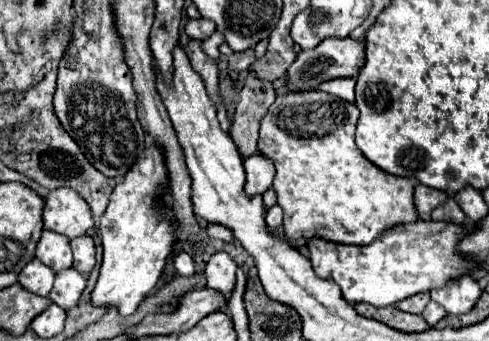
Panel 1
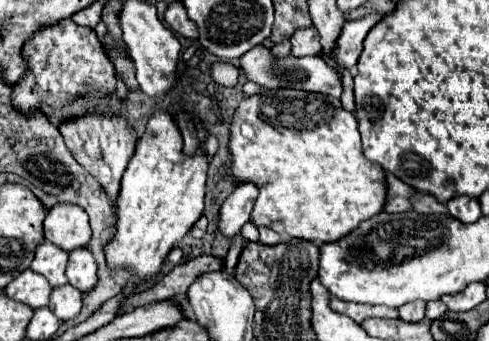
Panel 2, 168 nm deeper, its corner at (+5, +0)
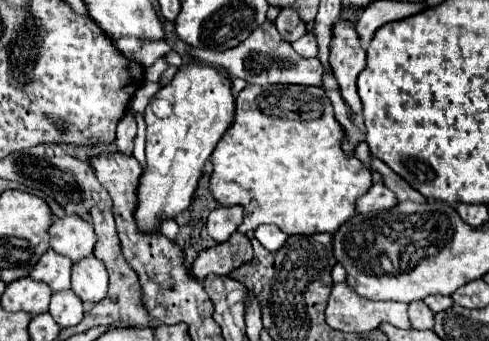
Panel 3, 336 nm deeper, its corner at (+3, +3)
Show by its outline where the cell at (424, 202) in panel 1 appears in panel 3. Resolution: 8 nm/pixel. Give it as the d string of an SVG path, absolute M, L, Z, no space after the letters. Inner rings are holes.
M376 181L368 189L368 193L364 193L360 199L356 199L356 213L392 209L392 205L396 205L396 195L382 181Z

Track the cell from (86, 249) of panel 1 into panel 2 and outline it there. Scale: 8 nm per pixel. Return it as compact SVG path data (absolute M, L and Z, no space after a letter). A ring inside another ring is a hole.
M74 248L68 254L68 268L66 268L68 282L82 292L88 292L88 288L94 288L98 276L96 276L96 262L92 258L92 252L88 248Z

